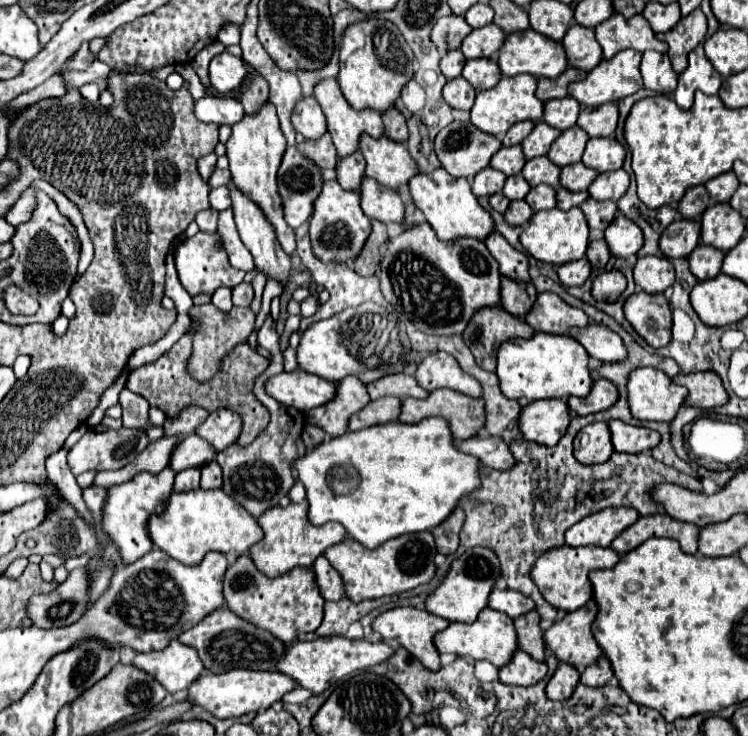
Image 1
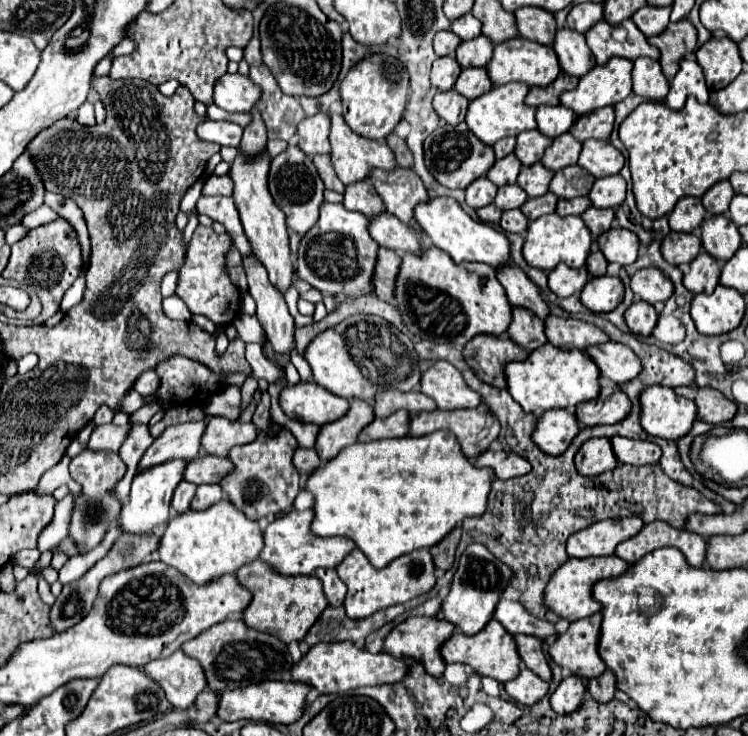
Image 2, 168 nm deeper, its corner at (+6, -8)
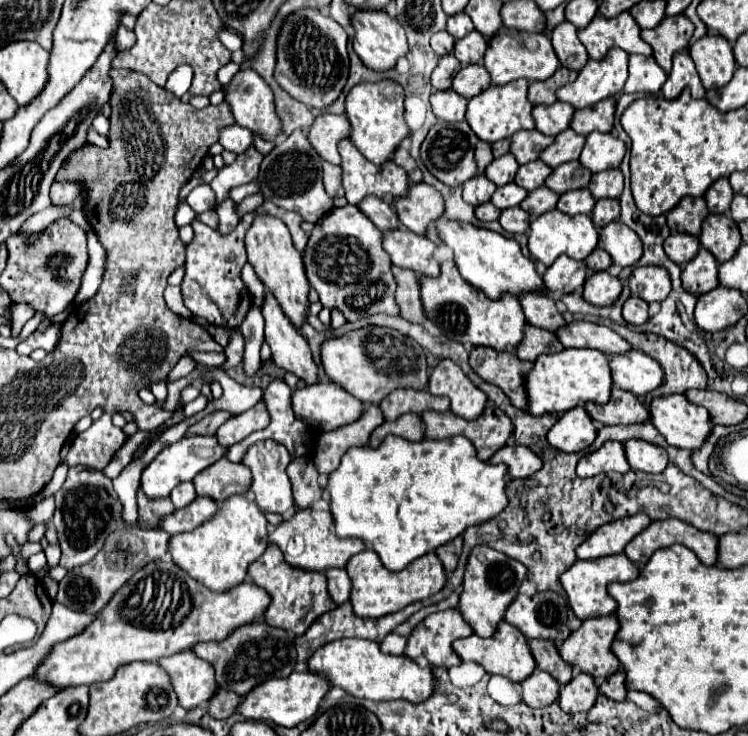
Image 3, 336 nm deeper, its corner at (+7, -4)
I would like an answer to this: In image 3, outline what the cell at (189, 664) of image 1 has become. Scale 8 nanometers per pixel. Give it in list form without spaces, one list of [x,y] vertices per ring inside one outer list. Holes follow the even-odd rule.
[[[191,649],[157,659],[157,665],[169,675],[179,705],[185,709],[207,705],[207,701],[213,697],[213,691],[217,689],[213,667],[199,659]]]

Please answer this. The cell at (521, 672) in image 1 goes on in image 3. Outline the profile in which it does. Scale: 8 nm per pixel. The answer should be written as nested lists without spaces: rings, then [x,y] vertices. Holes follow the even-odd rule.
[[[535,669],[533,675],[529,675],[525,681],[521,681],[523,701],[529,707],[545,707],[553,703],[559,697],[561,685],[545,671]]]

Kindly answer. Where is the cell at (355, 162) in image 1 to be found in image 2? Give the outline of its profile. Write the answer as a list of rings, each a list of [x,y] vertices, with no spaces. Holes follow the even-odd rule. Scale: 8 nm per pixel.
[[[370,181],[356,183],[354,187],[346,187],[344,207],[348,211],[360,211],[368,219],[374,219],[376,215],[380,215],[380,213],[386,211],[380,195],[376,193],[376,189],[374,189],[374,185]]]

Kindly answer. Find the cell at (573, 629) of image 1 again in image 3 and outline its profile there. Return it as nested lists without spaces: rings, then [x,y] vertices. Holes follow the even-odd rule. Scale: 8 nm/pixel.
[[[605,615],[605,617],[593,617],[593,619],[585,619],[581,623],[581,627],[577,631],[573,631],[559,647],[559,655],[577,671],[589,673],[595,677],[595,681],[601,681],[605,677],[609,677],[611,673],[617,671],[619,661],[617,657],[611,653],[611,641],[615,637],[619,629],[619,621],[615,615]]]

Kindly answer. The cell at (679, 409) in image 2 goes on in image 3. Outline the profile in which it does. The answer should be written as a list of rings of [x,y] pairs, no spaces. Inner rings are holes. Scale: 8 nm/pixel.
[[[661,395],[651,401],[651,423],[673,447],[699,449],[711,431],[705,407],[693,405],[685,395]]]

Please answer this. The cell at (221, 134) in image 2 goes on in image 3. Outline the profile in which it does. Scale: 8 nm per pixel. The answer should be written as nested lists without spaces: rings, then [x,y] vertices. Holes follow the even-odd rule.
[[[233,123],[233,127],[221,127],[221,135],[219,135],[219,143],[233,153],[243,153],[247,147],[253,145],[253,133],[237,123]]]

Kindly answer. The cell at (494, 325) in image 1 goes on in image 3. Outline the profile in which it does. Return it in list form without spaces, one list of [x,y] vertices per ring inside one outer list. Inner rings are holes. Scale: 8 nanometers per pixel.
[[[473,347],[471,351],[473,371],[487,383],[503,389],[519,409],[527,409],[527,395],[523,385],[523,375],[533,367],[531,361],[521,361],[513,351],[493,351],[491,347]]]

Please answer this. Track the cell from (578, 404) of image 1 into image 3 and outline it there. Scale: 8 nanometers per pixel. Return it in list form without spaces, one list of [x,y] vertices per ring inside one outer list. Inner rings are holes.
[[[613,387],[611,399],[605,405],[585,403],[589,417],[603,425],[627,425],[627,423],[643,423],[649,417],[649,411],[639,403],[639,397]]]

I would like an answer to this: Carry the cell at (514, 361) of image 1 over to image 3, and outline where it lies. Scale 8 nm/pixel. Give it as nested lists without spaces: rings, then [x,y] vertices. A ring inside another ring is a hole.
[[[563,349],[553,355],[539,355],[529,373],[525,373],[525,391],[527,391],[527,411],[531,415],[543,413],[563,413],[585,401],[607,403],[611,395],[611,371],[609,359],[595,349]]]

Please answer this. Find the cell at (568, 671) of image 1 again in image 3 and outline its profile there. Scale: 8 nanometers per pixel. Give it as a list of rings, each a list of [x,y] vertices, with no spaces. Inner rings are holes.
[[[577,673],[567,685],[559,691],[559,707],[565,713],[589,711],[599,695],[595,679],[589,673]]]

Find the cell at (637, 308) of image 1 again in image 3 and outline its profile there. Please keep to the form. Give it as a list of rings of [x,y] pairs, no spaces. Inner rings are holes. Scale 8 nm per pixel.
[[[629,297],[623,305],[623,319],[629,323],[629,325],[643,325],[649,315],[647,315],[647,301],[641,301],[639,297]]]

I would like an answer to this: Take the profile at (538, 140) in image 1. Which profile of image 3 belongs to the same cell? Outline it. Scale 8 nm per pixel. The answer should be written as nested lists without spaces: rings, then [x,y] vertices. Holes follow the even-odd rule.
[[[537,129],[533,131],[517,131],[511,137],[511,153],[517,157],[519,165],[529,163],[539,159],[541,151],[553,143],[553,137],[547,137],[543,133],[539,133]]]

